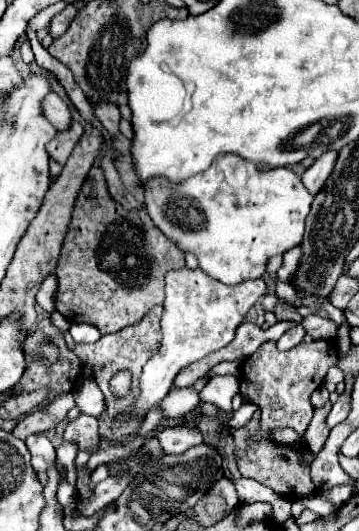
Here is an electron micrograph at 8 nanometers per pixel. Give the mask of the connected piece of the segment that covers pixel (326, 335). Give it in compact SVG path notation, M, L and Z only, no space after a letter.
M308 315L302 319L302 325L306 333L314 339L324 339L324 341L334 341L338 337L338 327L334 321L318 317L318 315Z

